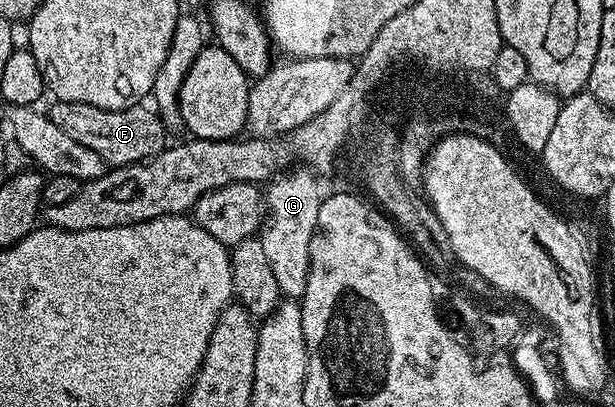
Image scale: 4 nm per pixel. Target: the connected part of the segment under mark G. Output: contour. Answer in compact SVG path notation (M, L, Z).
M308 167L282 171L268 182L263 196L267 216L259 236L282 298L299 299L307 291L307 275L311 267L311 239L315 223L319 223L319 207L323 200L318 174Z

